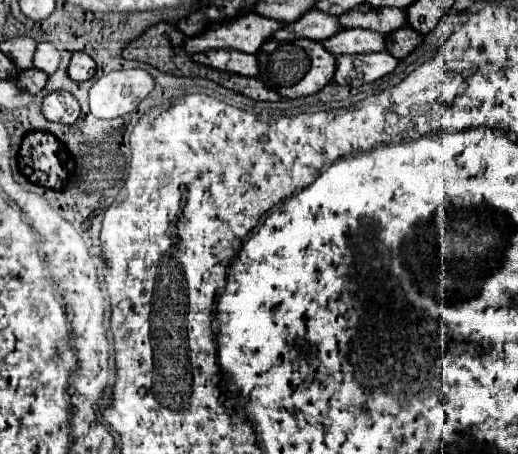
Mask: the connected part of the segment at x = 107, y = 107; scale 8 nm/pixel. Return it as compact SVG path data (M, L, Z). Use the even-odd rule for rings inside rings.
M118 70L102 76L90 88L90 114L96 118L118 118L132 112L154 88L144 70Z

